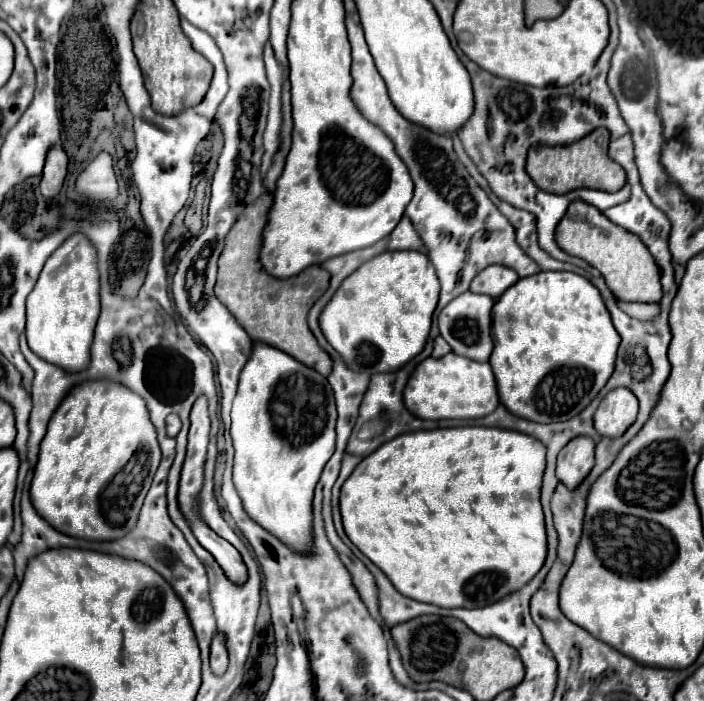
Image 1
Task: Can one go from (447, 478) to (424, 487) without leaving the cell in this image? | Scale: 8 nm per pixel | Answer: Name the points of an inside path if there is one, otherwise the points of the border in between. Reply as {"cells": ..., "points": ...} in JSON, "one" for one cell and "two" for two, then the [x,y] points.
{"cells":"one","points":[[435,480]]}

